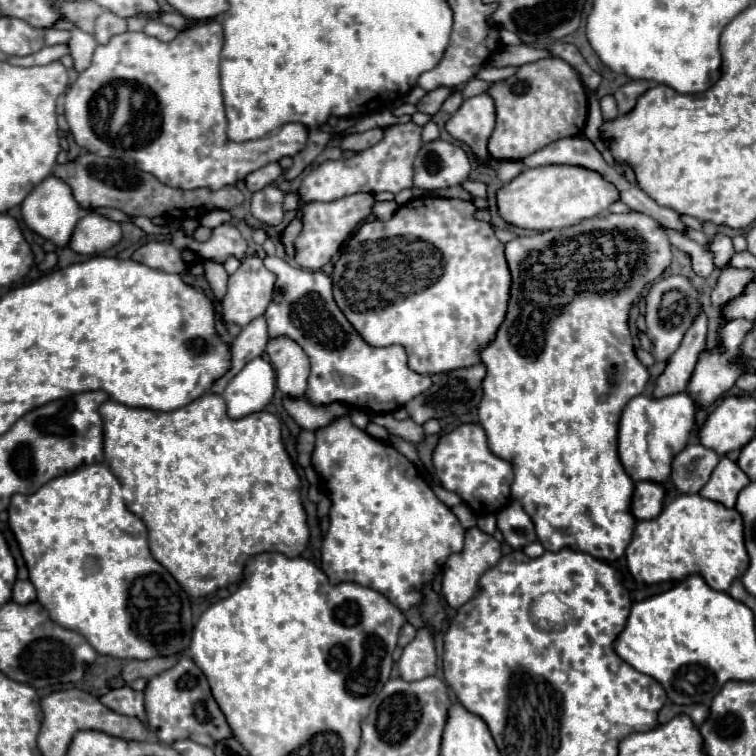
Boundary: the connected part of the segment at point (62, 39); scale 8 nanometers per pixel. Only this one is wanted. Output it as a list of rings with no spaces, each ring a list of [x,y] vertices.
[[[49,29],[45,33],[45,43],[55,45],[55,43],[69,43],[71,33],[69,31],[59,31],[59,29]]]

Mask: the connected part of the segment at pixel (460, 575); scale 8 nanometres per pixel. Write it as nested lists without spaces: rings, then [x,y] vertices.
[[[471,527],[465,531],[465,547],[461,553],[453,553],[445,565],[443,565],[443,597],[451,607],[461,607],[463,603],[467,603],[471,597],[475,597],[477,593],[477,581],[479,577],[497,565],[501,557],[501,543],[493,537],[483,533],[479,527]]]

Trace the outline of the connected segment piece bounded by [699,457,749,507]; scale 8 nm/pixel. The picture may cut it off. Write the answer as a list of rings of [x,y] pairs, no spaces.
[[[721,457],[719,465],[711,473],[709,481],[699,491],[699,495],[711,501],[719,501],[727,507],[735,507],[739,491],[747,485],[749,485],[749,477],[741,471],[741,467],[729,457]]]

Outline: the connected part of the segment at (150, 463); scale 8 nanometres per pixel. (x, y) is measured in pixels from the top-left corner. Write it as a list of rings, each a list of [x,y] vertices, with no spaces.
[[[205,393],[203,397],[191,401],[189,405],[169,411],[169,413],[157,413],[151,409],[141,409],[141,407],[127,407],[121,405],[115,399],[105,401],[99,407],[101,419],[103,419],[103,438],[104,438],[104,461],[113,471],[113,475],[119,479],[121,489],[123,489],[123,501],[131,513],[135,513],[149,531],[149,547],[153,557],[179,581],[179,585],[191,595],[191,597],[203,597],[207,593],[213,593],[219,587],[227,587],[231,583],[239,583],[239,573],[243,573],[243,563],[249,555],[263,551],[277,551],[287,557],[299,557],[303,549],[307,547],[309,539],[309,527],[307,527],[307,515],[301,503],[299,495],[299,485],[301,479],[297,475],[297,469],[289,457],[289,453],[283,447],[281,441],[281,423],[275,415],[267,411],[259,411],[253,415],[247,415],[243,419],[231,419],[225,411],[225,401],[217,393]]]

